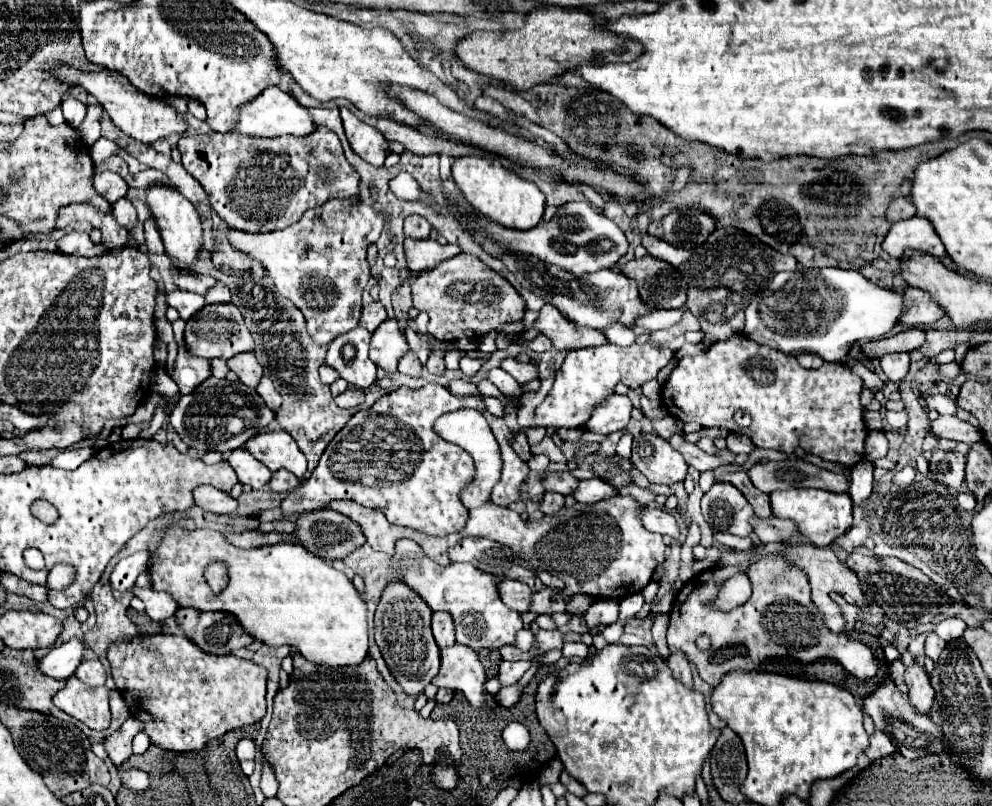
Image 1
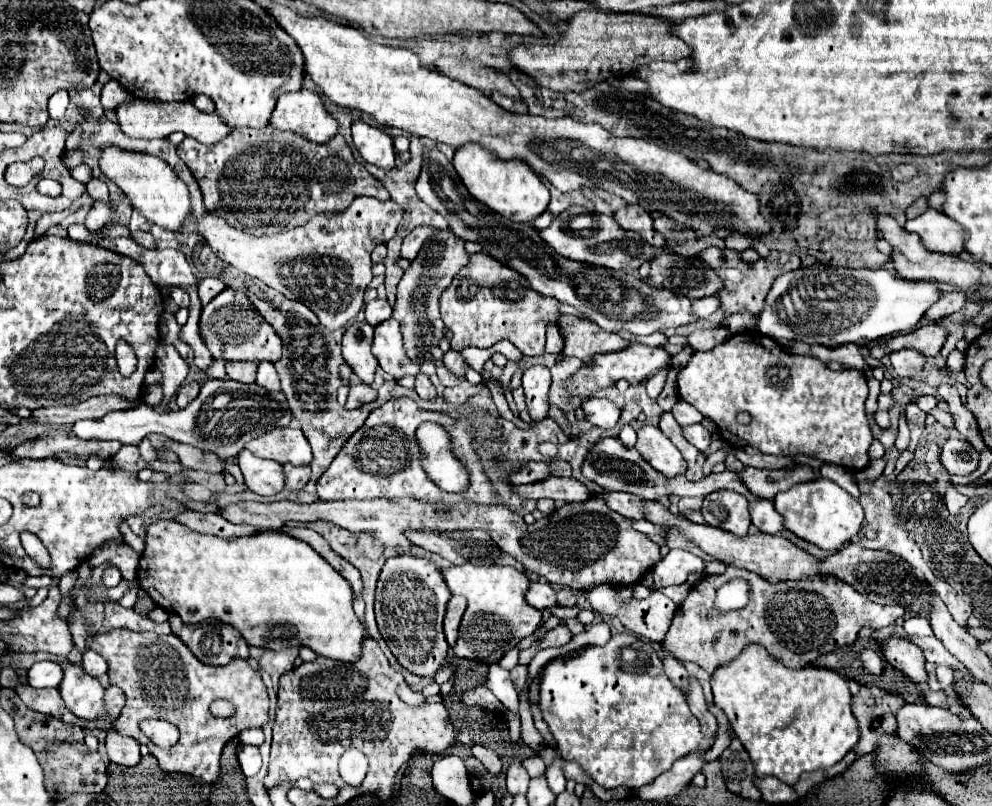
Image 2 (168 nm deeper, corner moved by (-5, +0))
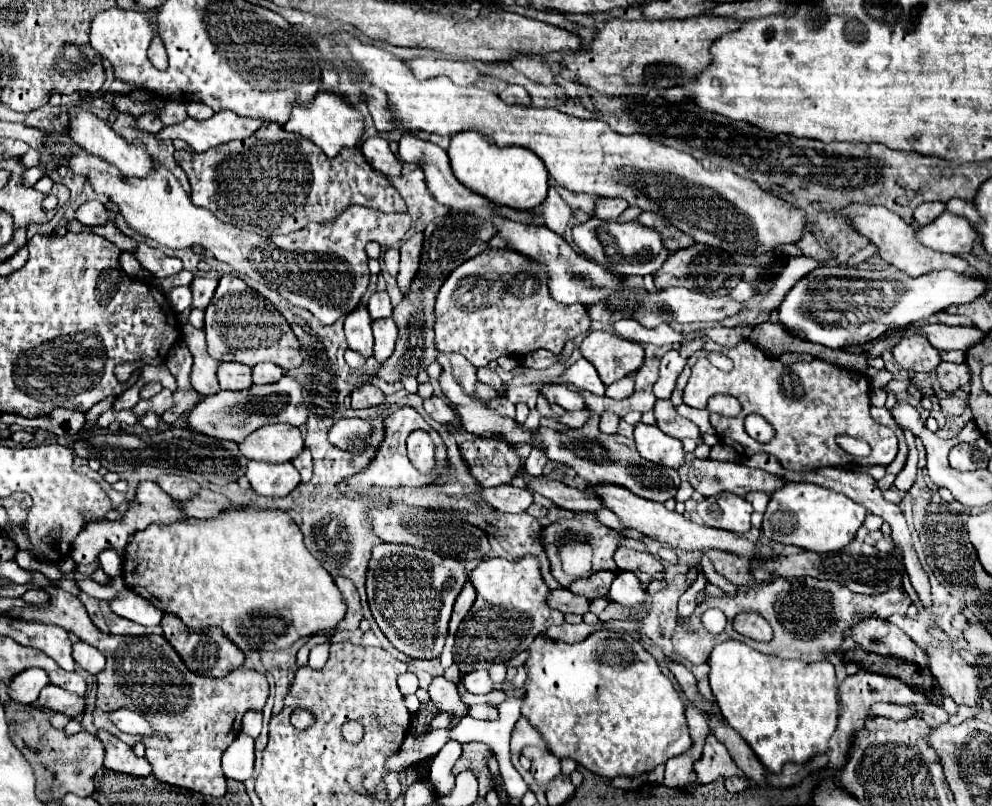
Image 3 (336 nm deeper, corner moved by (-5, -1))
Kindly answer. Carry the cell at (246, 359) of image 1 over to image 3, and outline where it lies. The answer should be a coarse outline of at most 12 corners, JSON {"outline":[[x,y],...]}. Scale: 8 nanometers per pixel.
{"outline":[[223,363],[217,371],[221,389],[249,389],[251,367]]}

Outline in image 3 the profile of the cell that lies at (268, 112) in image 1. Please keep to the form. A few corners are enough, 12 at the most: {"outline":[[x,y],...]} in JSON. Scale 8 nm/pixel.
{"outline":[[335,93],[293,107],[287,131],[327,157],[355,147],[363,115]]}

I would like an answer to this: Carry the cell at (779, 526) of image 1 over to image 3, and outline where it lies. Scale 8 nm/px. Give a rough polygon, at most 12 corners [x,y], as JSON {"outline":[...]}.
{"outline":[[757,491],[745,499],[753,505],[753,527],[761,527],[769,495]]}

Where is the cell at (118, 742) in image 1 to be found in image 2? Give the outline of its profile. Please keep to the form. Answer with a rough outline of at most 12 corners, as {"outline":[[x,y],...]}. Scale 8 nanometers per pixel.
{"outline":[[107,732],[105,746],[113,764],[131,768],[141,760],[139,744]]}

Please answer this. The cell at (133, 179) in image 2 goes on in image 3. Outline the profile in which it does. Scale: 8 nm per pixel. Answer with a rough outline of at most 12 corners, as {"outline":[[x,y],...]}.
{"outline":[[81,107],[69,111],[69,137],[123,177],[155,173],[145,149],[127,143]]}

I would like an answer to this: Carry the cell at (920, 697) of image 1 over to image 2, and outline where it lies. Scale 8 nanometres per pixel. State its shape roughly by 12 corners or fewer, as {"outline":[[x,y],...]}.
{"outline":[[909,638],[879,640],[891,666],[927,682],[923,652]]}

